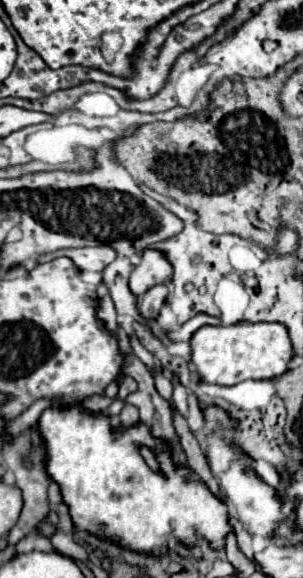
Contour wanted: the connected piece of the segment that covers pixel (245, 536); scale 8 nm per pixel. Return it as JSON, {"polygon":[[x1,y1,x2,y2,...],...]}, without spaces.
{"polygon":[[230,518,230,525,234,528,237,543,243,554,250,560,253,560,254,552,251,544,251,536,243,529,241,523,236,519]]}

